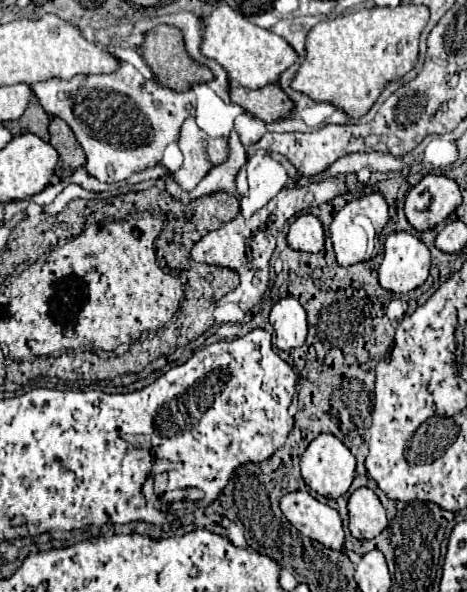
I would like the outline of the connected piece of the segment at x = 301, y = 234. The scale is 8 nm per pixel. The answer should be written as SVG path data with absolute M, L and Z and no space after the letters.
M300 215L288 231L288 245L294 251L320 253L324 249L324 229L314 215Z

